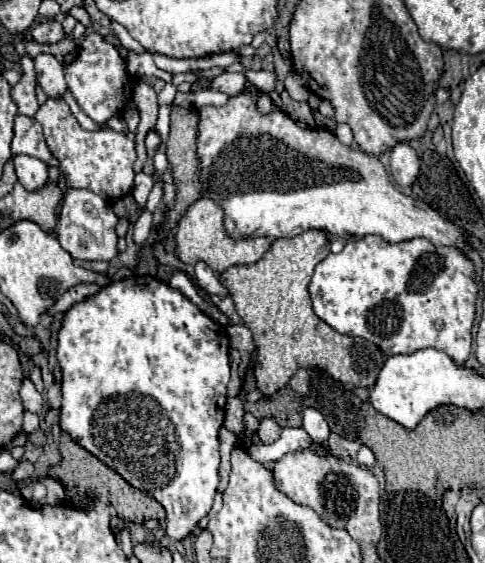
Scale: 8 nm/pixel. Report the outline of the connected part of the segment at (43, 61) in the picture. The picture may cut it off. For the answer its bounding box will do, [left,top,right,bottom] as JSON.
[35,53,67,97]

